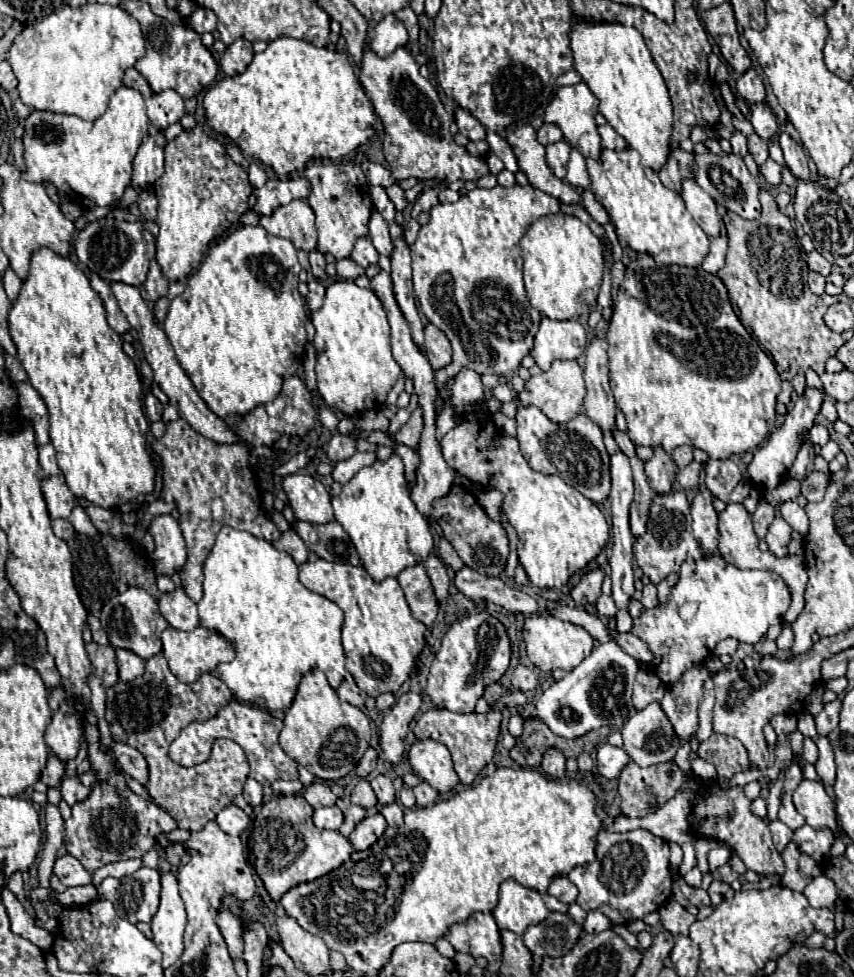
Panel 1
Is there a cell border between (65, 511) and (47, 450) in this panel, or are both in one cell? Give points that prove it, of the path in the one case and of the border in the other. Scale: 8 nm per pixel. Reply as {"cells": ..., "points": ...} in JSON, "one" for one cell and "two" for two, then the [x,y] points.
{"cells":"two","points":[[42,479],[60,473]]}

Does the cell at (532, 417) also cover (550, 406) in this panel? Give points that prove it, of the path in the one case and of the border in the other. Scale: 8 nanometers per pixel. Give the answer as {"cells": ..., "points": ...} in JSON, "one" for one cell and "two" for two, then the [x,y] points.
{"cells":"two","points":[[520,405],[537,407],[549,420],[559,424],[570,422],[577,414],[583,412]]}

